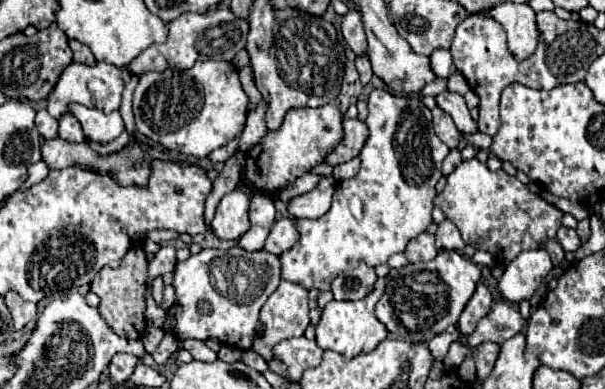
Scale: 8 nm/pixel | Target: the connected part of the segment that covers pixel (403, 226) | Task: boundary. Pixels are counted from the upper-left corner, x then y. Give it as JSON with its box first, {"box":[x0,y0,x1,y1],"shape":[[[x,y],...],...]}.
{"box":[281,89,449,291],"shape":[[[375,89],[369,95],[369,117],[365,119],[369,129],[369,141],[361,149],[361,169],[355,177],[339,181],[333,195],[331,209],[319,219],[297,219],[299,241],[281,255],[283,265],[283,279],[297,283],[305,289],[317,287],[319,291],[327,291],[333,277],[341,275],[357,267],[359,261],[365,261],[369,267],[377,267],[387,263],[393,253],[405,251],[409,239],[417,237],[419,233],[427,231],[433,217],[433,199],[435,199],[435,185],[441,179],[441,163],[449,153],[449,147],[439,141],[431,125],[431,111],[421,103],[419,95],[395,97],[383,89]]]}

